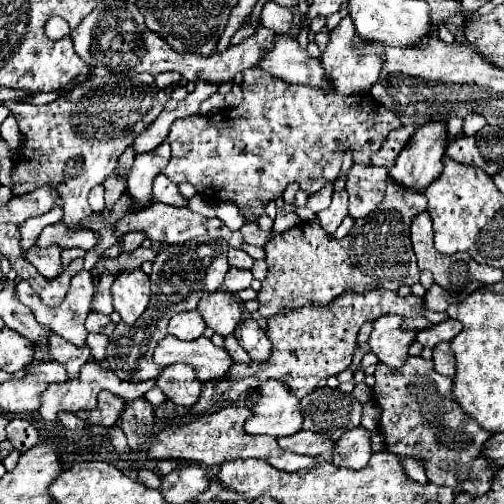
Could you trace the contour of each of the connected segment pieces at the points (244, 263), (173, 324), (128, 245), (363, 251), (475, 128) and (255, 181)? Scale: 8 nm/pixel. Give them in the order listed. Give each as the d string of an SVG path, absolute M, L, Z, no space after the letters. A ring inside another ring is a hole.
M228 249L228 263L234 267L242 267L242 269L250 269L254 259L242 251L242 249Z
M198 311L176 313L168 323L168 333L182 341L198 339L204 333L204 329L206 329L206 323L200 319Z
M134 231L134 233L126 233L122 239L124 239L124 251L134 251L136 247L142 245L146 235L142 235L142 231Z
M386 179L386 197L384 201L364 219L356 219L350 233L344 239L328 239L328 235L318 225L318 219L302 221L296 227L292 227L286 233L276 233L266 243L266 263L268 263L268 275L262 281L262 289L258 293L260 301L260 313L262 317L272 317L276 313L282 313L284 309L302 307L304 303L316 303L325 305L334 297L344 291L372 291L372 289L388 289L398 291L398 287L408 285L412 287L418 283L420 269L416 265L416 255L412 251L410 243L410 221L414 215L422 213L426 209L426 197L418 191L402 191L402 187L394 187L394 179Z
M470 113L470 115L464 117L464 129L462 129L462 131L464 131L464 135L474 135L474 133L478 133L484 125L486 125L486 121L484 121L482 115Z
M258 65L244 73L242 93L242 103L228 109L224 115L220 111L212 117L194 115L174 121L168 135L168 143L172 143L172 157L164 175L176 185L190 181L198 193L220 201L232 201L244 213L264 213L264 207L270 201L276 201L292 181L300 183L300 189L308 195L318 193L326 181L334 181L338 177L340 159L346 151L352 151L354 163L370 165L370 155L382 147L392 129L400 127L400 119L384 105L374 103L368 95L326 95L316 87L286 83L268 71L260 71Z

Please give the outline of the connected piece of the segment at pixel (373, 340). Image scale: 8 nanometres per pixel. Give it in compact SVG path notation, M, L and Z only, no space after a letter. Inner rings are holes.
M384 315L374 321L374 331L368 339L372 353L390 367L402 367L408 359L408 347L416 341L416 329L402 329L398 315Z

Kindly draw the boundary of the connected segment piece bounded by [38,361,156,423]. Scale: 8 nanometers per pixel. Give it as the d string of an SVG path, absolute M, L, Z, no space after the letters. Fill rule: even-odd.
M86 361L80 369L80 375L76 379L68 379L64 383L54 383L46 389L46 393L42 395L42 407L38 409L38 415L46 421L52 421L56 423L58 421L58 413L60 411L70 411L70 413L78 413L78 411L90 411L90 409L96 409L96 397L102 389L108 389L110 393L118 395L120 399L124 399L124 403L128 401L134 401L138 399L140 395L144 395L146 391L150 391L152 387L156 385L156 379L148 379L148 381L138 381L138 383L132 383L132 381L122 381L114 371L110 371L108 367L104 367L102 363L98 361Z

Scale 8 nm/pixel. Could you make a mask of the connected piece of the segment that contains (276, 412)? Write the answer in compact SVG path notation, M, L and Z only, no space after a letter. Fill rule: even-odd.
M266 381L254 397L252 417L246 421L246 433L286 437L302 429L300 399L282 383Z

